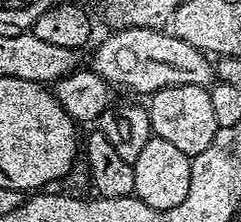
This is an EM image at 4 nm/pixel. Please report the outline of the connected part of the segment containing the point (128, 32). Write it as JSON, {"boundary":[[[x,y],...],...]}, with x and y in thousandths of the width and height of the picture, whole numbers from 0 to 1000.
{"boundary":[[[523,122],[448,158],[452,171],[386,234],[373,306],[469,396],[519,387],[564,423],[627,432],[680,387],[788,378],[863,396],[884,383],[888,297],[867,248],[772,198],[772,180],[739,180],[705,144],[622,122]]]}

